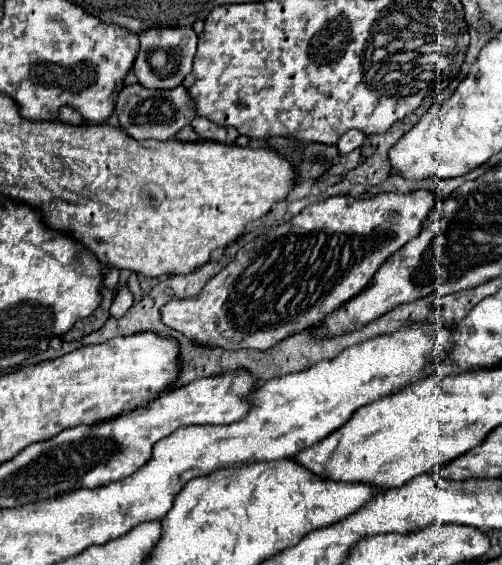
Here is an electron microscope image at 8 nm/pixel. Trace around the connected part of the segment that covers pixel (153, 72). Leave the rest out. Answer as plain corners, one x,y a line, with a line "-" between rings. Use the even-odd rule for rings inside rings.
151,28
139,34
139,54
133,62
133,72
141,86
153,90
177,88
191,72
191,64
197,52
197,36
191,28

